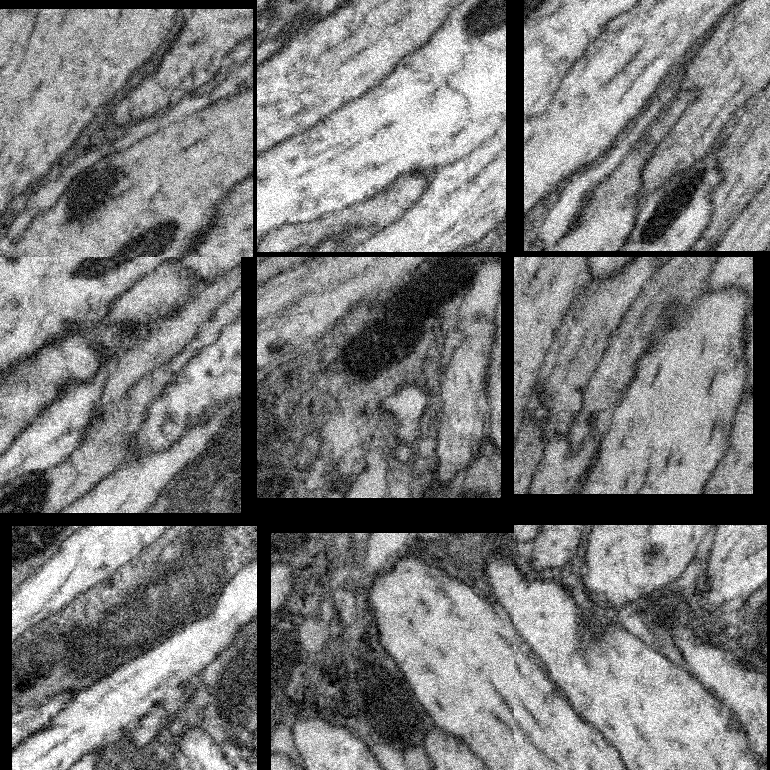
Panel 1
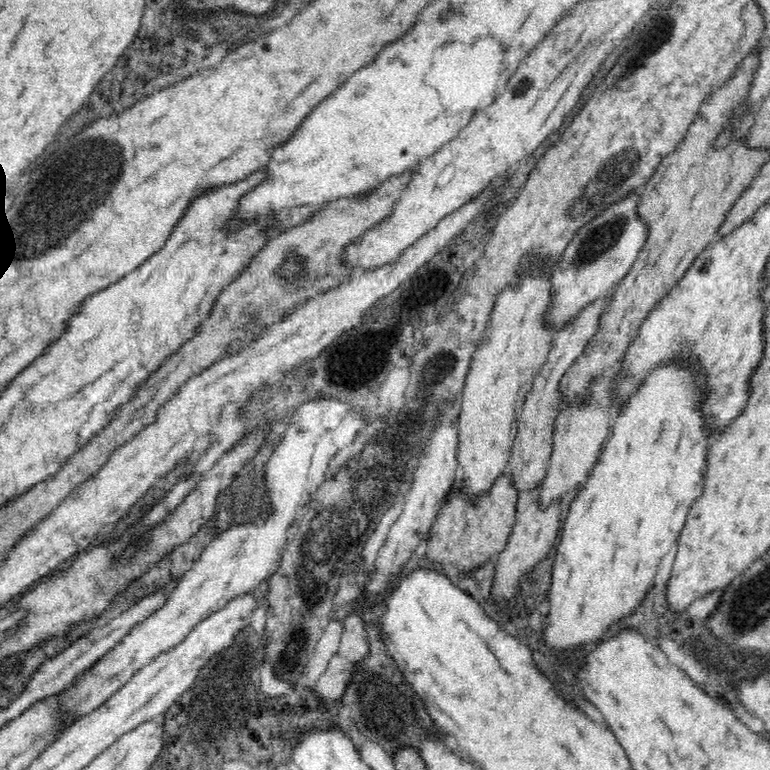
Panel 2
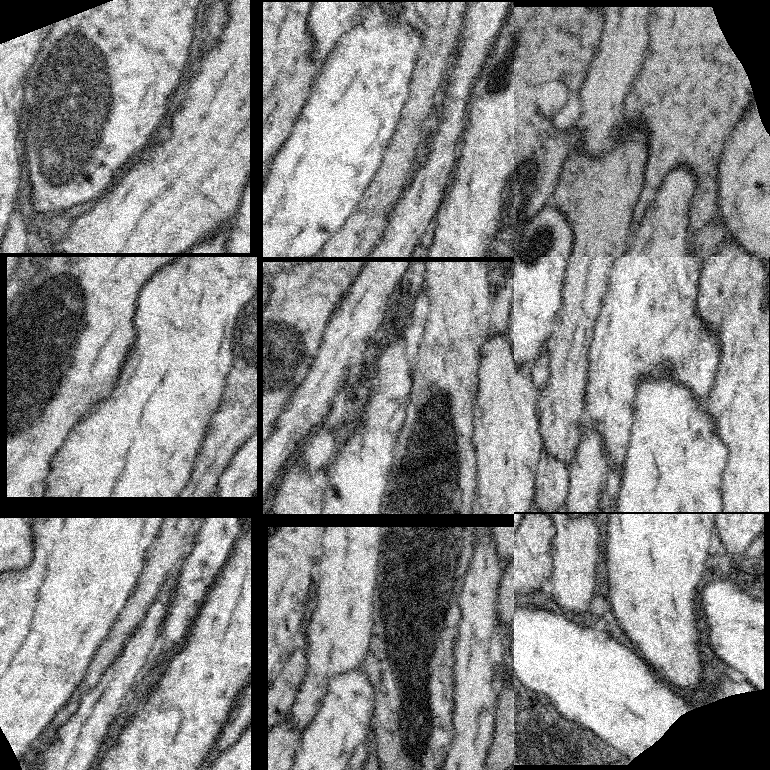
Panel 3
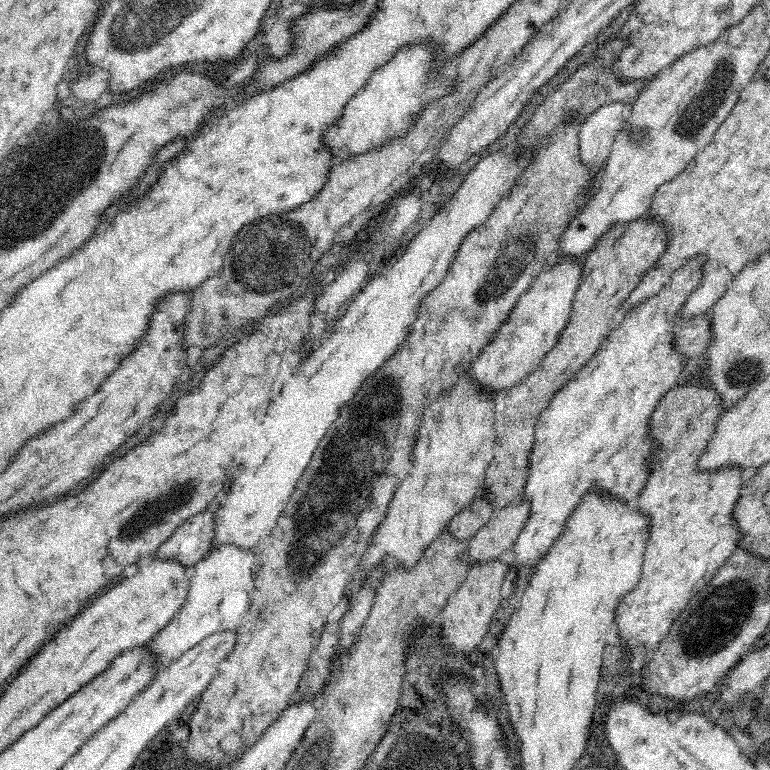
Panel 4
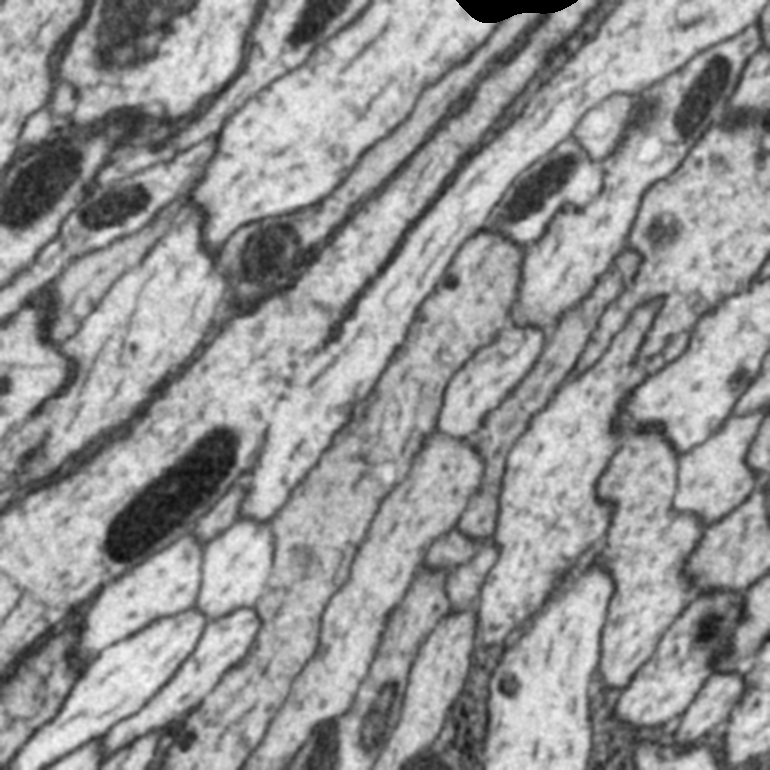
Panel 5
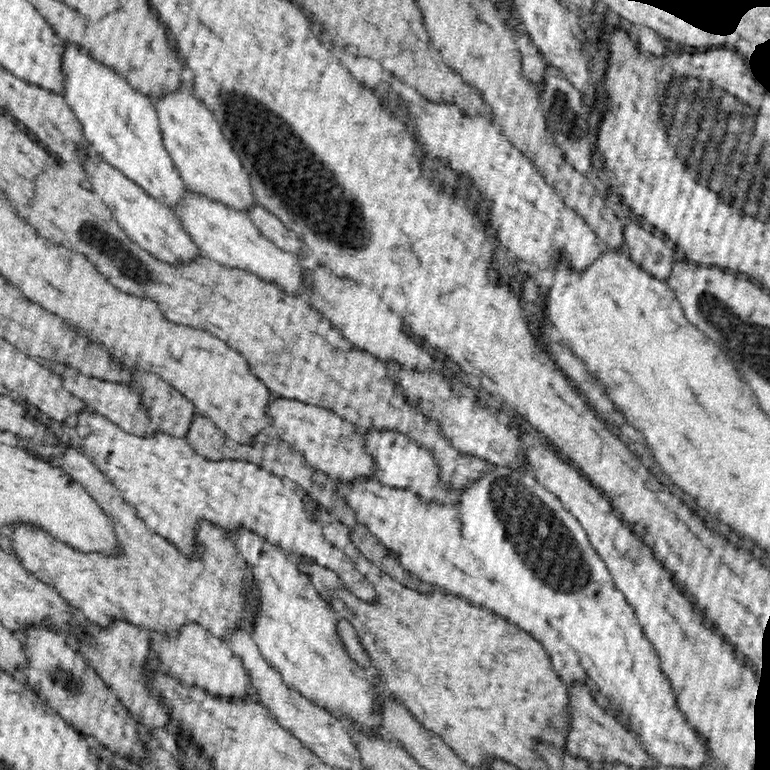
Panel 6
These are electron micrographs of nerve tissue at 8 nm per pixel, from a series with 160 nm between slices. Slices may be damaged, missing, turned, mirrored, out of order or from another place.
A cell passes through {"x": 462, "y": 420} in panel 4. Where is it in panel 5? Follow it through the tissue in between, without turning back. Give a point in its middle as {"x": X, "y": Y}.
{"x": 426, "y": 505}

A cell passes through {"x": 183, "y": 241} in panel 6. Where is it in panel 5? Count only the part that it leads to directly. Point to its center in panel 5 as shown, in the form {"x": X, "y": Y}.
{"x": 225, "y": 642}

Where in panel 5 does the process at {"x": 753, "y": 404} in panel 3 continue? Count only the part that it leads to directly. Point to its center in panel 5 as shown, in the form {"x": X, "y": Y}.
{"x": 646, "y": 546}

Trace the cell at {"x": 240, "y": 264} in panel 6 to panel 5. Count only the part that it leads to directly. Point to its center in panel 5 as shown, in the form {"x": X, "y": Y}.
{"x": 237, "y": 564}

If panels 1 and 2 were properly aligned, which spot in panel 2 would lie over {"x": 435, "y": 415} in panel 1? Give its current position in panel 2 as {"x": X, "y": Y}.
{"x": 426, "y": 420}

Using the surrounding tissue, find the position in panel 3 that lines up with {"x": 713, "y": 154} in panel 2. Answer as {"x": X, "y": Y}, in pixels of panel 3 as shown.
{"x": 620, "y": 100}

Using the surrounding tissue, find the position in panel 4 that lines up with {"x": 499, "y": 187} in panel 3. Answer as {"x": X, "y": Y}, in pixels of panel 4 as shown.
{"x": 545, "y": 185}

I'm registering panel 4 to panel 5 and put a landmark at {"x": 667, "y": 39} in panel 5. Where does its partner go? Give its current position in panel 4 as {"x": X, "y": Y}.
{"x": 667, "y": 39}

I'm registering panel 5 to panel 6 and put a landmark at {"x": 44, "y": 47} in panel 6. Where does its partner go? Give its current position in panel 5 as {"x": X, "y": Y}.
{"x": 87, "y": 734}

